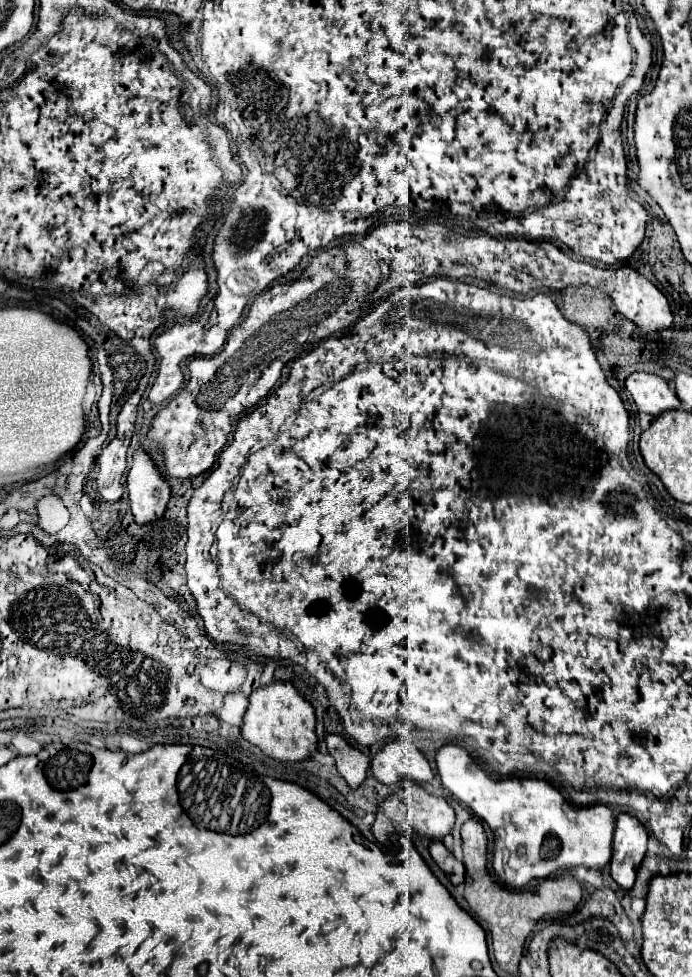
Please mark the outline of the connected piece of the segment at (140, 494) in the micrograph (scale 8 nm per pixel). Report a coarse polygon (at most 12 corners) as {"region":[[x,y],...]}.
{"region":[[148,450],[126,474],[138,524],[164,514],[170,486]]}

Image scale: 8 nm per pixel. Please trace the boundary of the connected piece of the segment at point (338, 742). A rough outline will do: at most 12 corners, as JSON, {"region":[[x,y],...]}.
{"region":[[328,734],[328,752],[338,772],[358,788],[370,758],[342,736]]}

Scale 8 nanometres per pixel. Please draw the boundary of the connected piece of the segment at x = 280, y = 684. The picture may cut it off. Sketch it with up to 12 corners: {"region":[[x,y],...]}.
{"region":[[284,680],[250,694],[242,736],[274,760],[316,750],[314,708]]}

